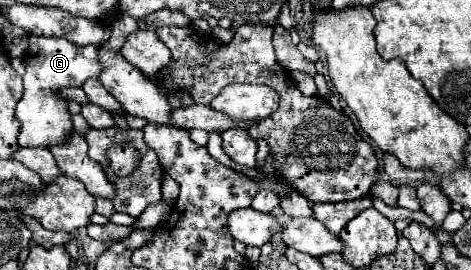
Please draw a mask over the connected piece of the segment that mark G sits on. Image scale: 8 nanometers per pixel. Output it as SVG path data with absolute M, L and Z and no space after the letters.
M28 37L28 51L24 53L24 95L16 107L16 117L22 123L18 143L22 147L54 147L66 145L74 133L68 99L56 91L62 87L82 87L86 79L100 77L102 63L98 63L98 47L74 45L62 37Z

